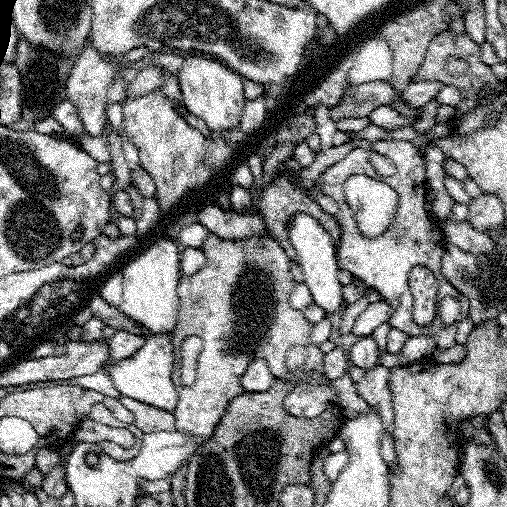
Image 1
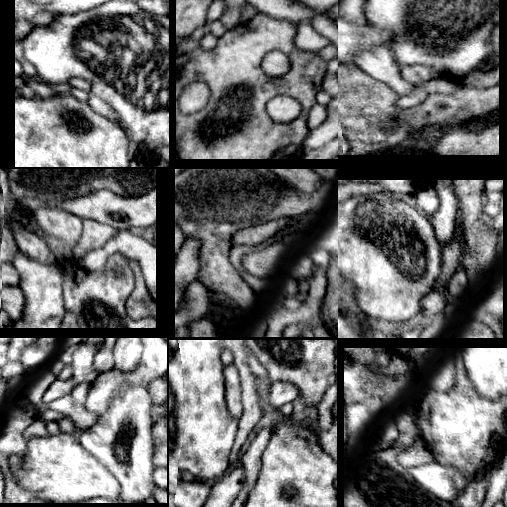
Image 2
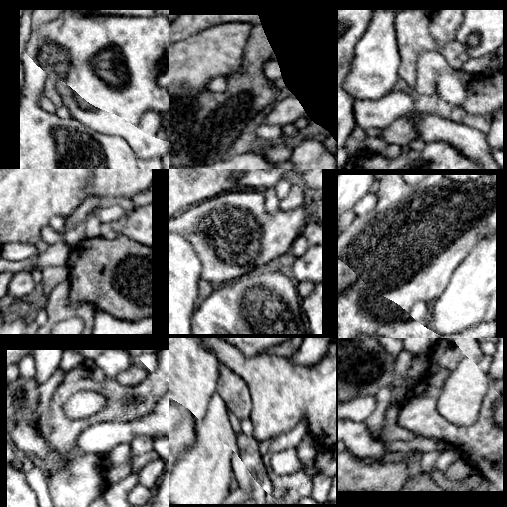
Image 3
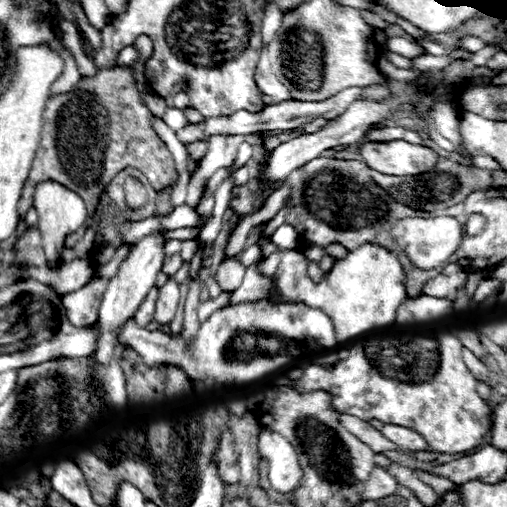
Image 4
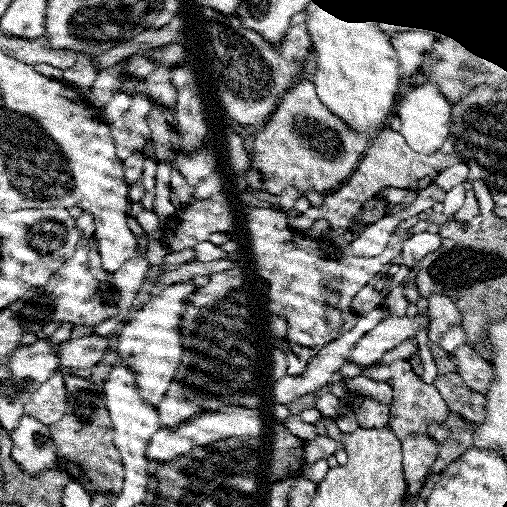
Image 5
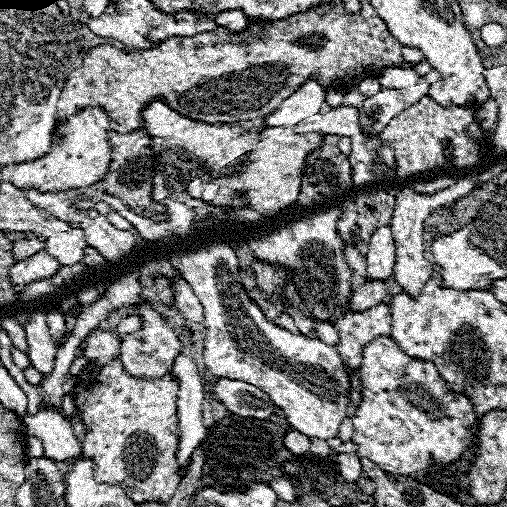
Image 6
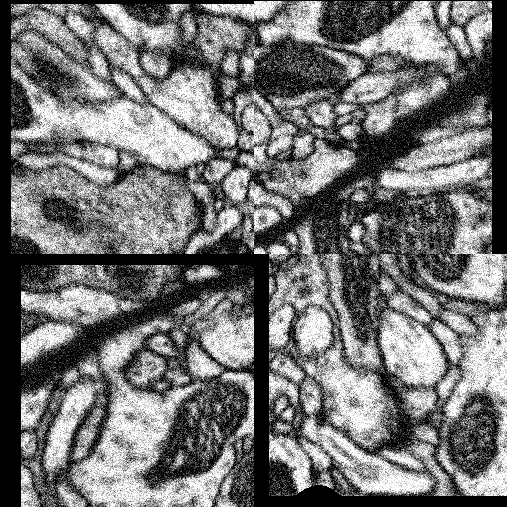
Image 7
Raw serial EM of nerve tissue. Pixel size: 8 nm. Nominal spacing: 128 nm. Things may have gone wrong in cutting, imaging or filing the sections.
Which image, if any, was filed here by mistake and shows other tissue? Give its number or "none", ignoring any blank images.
6

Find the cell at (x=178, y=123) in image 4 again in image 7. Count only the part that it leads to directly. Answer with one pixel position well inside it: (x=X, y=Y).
(x=349, y=132)

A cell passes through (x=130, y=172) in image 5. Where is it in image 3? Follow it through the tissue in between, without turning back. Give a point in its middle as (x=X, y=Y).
(x=141, y=495)

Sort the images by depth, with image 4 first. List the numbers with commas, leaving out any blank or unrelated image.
4, 2, 7, 1, 3, 5

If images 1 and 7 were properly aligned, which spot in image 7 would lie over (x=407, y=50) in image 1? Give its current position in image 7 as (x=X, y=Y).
(x=438, y=146)

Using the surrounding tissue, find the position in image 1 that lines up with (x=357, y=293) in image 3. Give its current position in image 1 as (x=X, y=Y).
(x=287, y=239)

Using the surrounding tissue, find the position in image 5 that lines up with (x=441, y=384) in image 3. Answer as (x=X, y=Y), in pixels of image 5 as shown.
(x=357, y=298)

